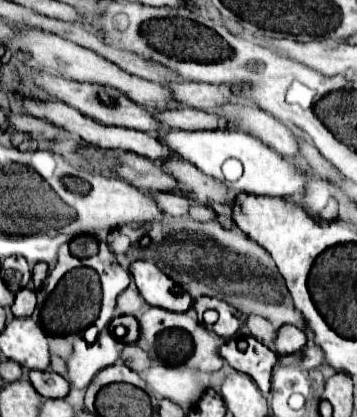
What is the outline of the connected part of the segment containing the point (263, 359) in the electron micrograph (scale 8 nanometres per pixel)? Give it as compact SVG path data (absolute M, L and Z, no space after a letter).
M232 337L220 347L220 355L240 373L246 373L266 393L270 389L270 373L276 363L276 353L264 343L248 337Z

